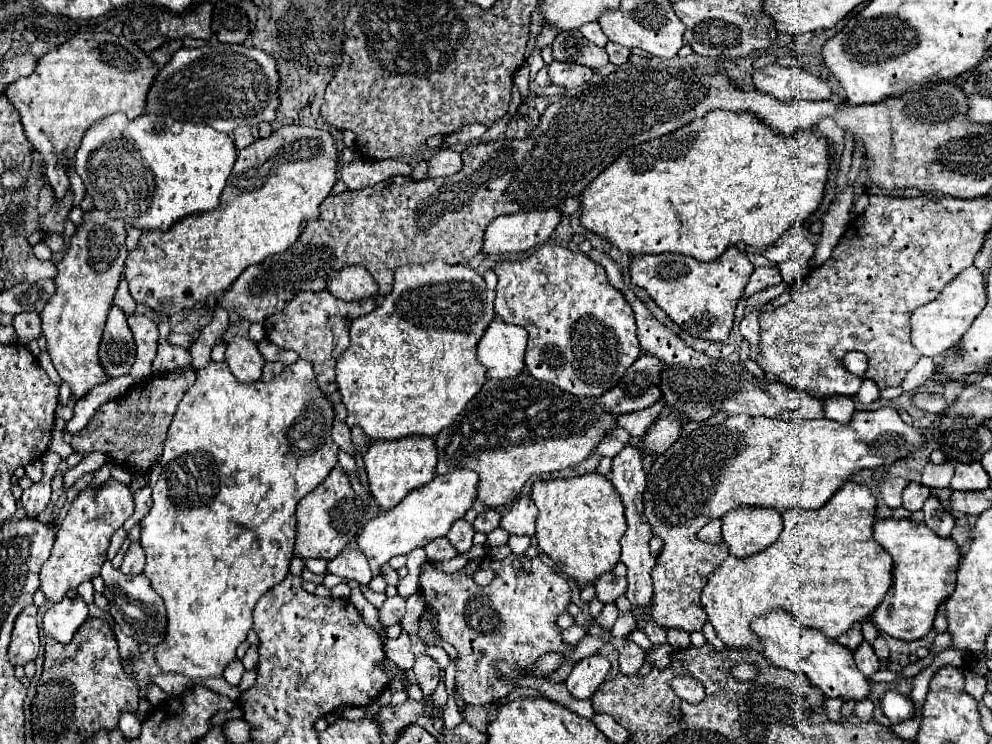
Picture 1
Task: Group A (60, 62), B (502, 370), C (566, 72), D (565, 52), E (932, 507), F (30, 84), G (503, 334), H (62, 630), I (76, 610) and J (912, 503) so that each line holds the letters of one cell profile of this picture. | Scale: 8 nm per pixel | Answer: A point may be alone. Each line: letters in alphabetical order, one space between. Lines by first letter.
A F
B G
C
D
E
H I
J

